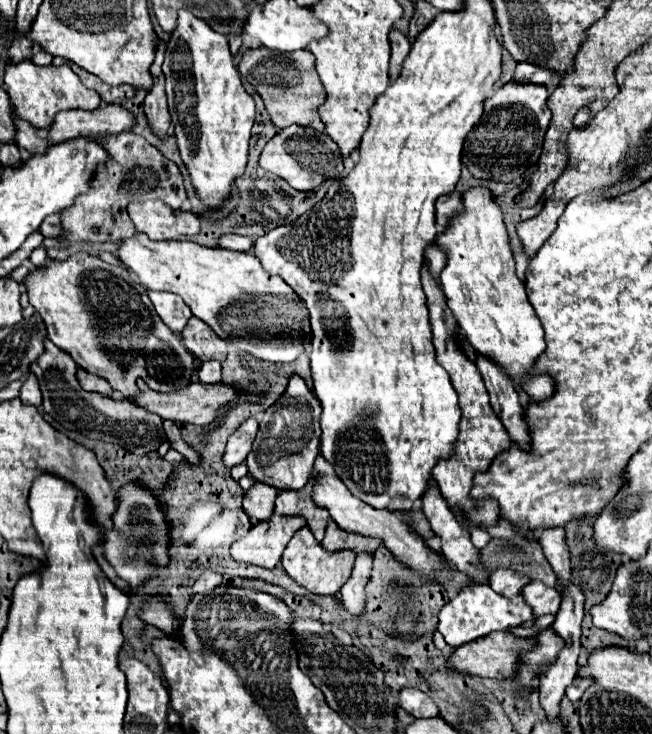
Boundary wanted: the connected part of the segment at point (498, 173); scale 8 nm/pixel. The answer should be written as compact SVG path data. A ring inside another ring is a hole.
M510 80L502 84L494 96L484 100L484 114L466 136L462 152L462 162L478 180L512 182L524 176L524 172L538 162L544 132L550 122L546 98L548 88L544 84L520 84Z

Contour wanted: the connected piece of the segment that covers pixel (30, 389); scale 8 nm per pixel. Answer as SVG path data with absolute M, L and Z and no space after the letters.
M28 374L26 382L20 388L20 400L22 400L22 404L32 404L32 406L40 408L42 392L40 392L40 384L36 384L36 376Z

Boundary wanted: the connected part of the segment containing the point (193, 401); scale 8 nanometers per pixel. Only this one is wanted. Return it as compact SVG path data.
M138 380L138 388L140 394L134 398L134 404L138 404L140 408L146 408L152 414L158 414L164 420L172 420L172 422L190 422L190 424L198 424L198 426L206 426L216 418L216 410L224 404L230 404L235 401L236 388L226 388L222 384L210 386L210 384L200 384L200 382L192 382L186 388L180 388L180 392L172 392L172 394L162 394L156 390L150 390L144 380Z

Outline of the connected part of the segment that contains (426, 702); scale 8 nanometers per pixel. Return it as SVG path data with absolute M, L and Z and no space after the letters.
M404 688L400 690L400 700L398 704L410 712L414 718L430 718L438 714L436 704L428 698L428 694L416 690L416 688Z

